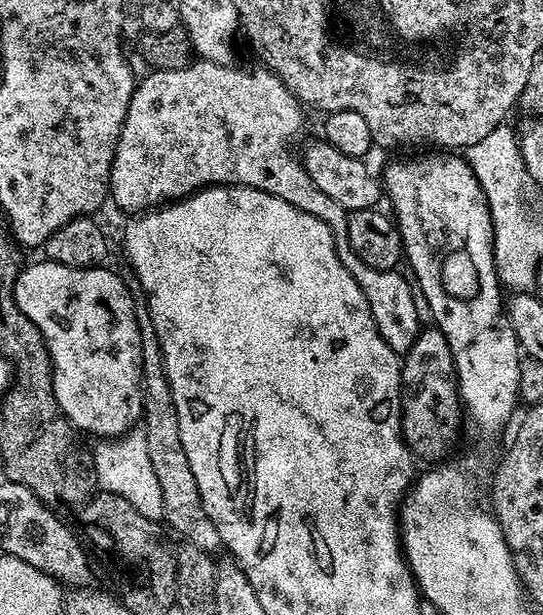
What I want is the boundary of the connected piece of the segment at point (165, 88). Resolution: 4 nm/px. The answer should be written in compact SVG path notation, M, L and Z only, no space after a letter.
M194 61L174 71L150 70L149 76L134 86L109 174L109 199L112 206L122 213L144 213L170 201L184 199L195 191L218 185L254 187L275 197L283 197L291 205L319 217L319 221L331 229L339 259L351 277L359 281L359 289L363 289L367 297L367 305L383 341L387 341L397 356L404 357L411 345L415 345L417 334L423 330L421 315L417 312L419 299L414 284L408 278L405 280L400 270L371 269L371 265L367 265L367 261L363 261L359 253L351 249L351 237L347 237L348 214L337 202L331 201L331 197L327 197L327 193L323 193L315 181L311 181L304 162L298 156L297 159L293 156L293 138L300 133L306 112L299 100L285 88L281 78L268 69L244 71L241 67L233 66Z

